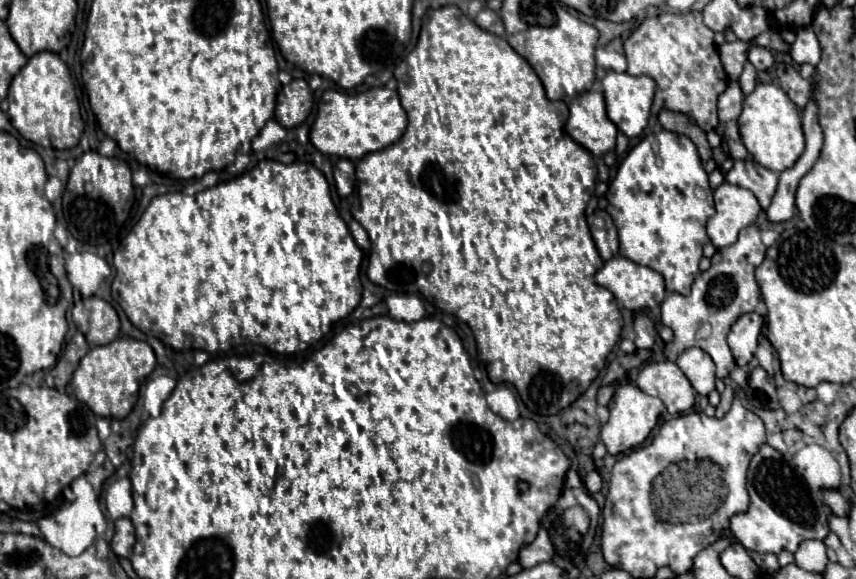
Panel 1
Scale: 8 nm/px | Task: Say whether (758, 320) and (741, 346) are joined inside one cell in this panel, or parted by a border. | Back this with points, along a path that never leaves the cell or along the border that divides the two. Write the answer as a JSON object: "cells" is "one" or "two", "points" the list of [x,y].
{"cells":"one","points":[[750,333]]}

